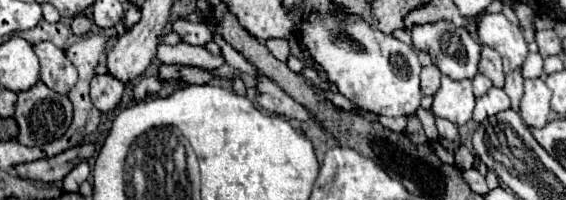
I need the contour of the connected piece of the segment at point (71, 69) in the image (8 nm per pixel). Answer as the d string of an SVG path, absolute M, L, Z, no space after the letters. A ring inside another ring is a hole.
M42 41L34 45L34 53L40 59L40 79L52 91L66 95L74 87L78 73L76 67L66 59L64 51L50 41Z

